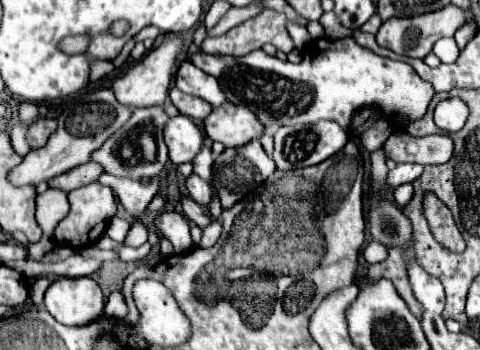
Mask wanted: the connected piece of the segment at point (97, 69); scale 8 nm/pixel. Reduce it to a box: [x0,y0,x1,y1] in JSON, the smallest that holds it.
[91,61,113,81]

